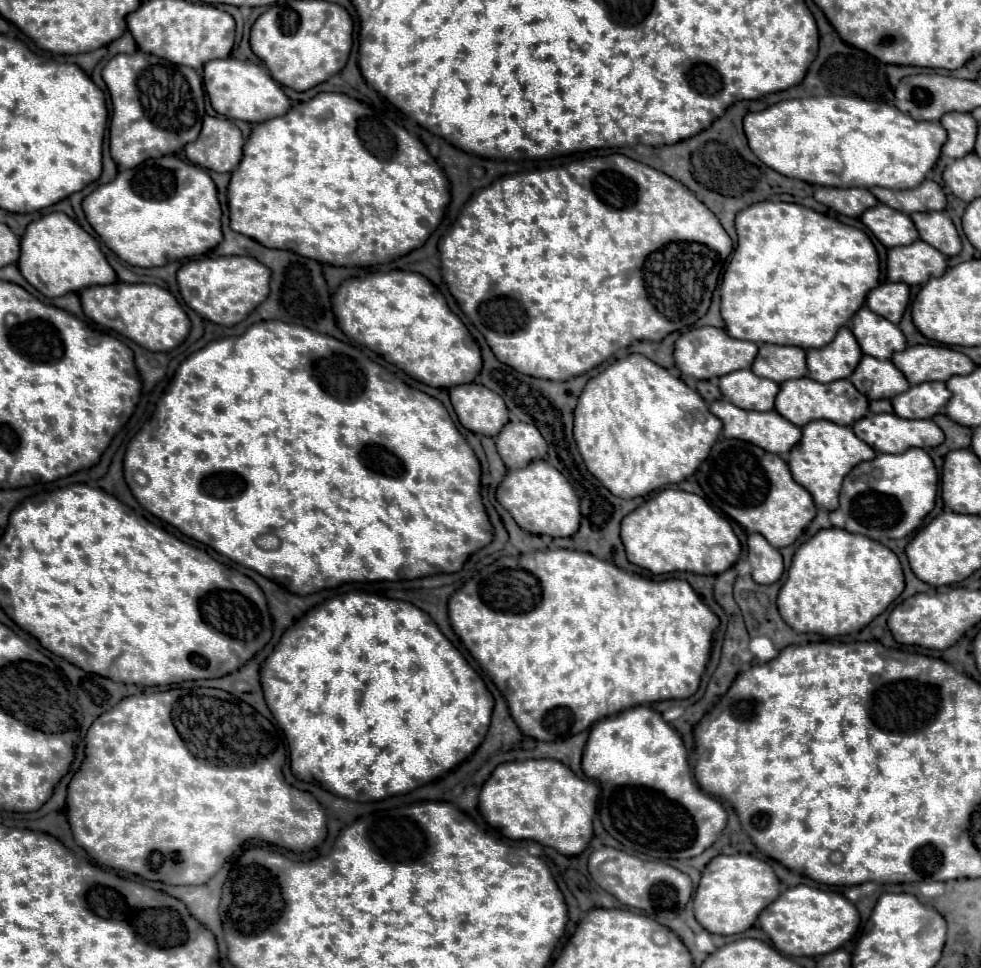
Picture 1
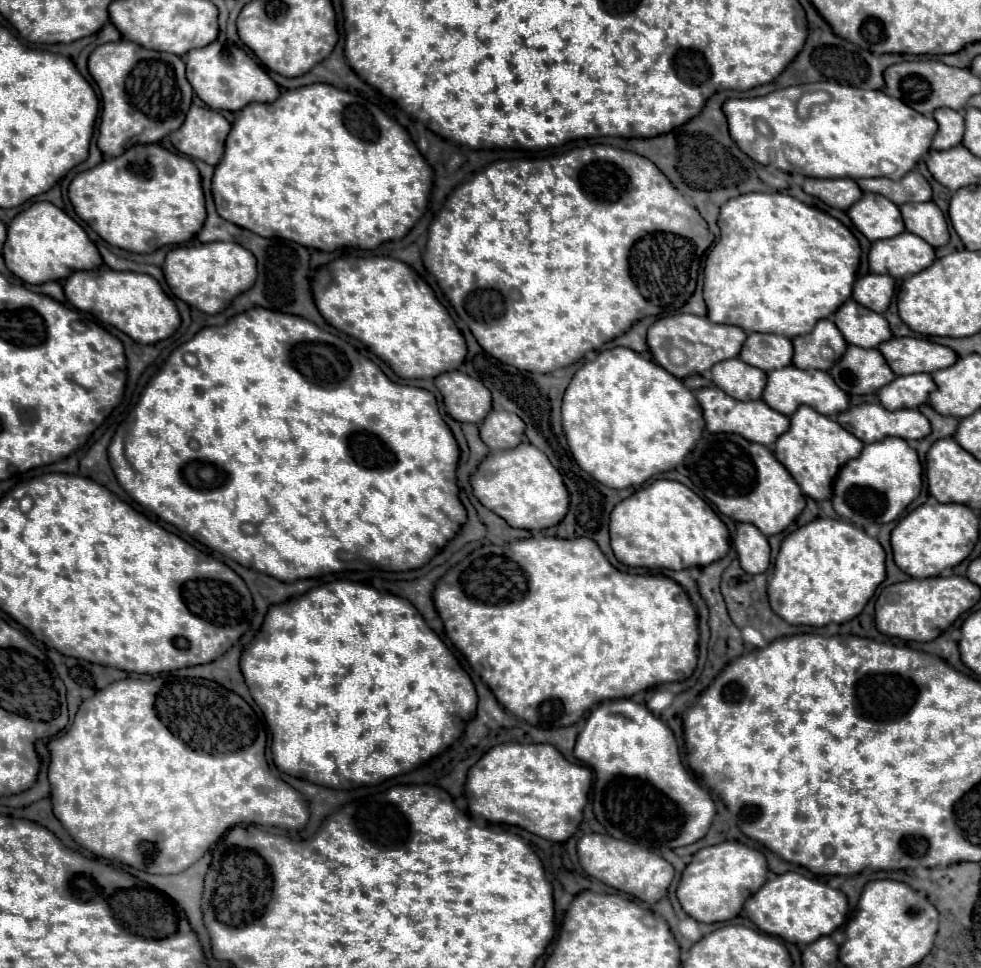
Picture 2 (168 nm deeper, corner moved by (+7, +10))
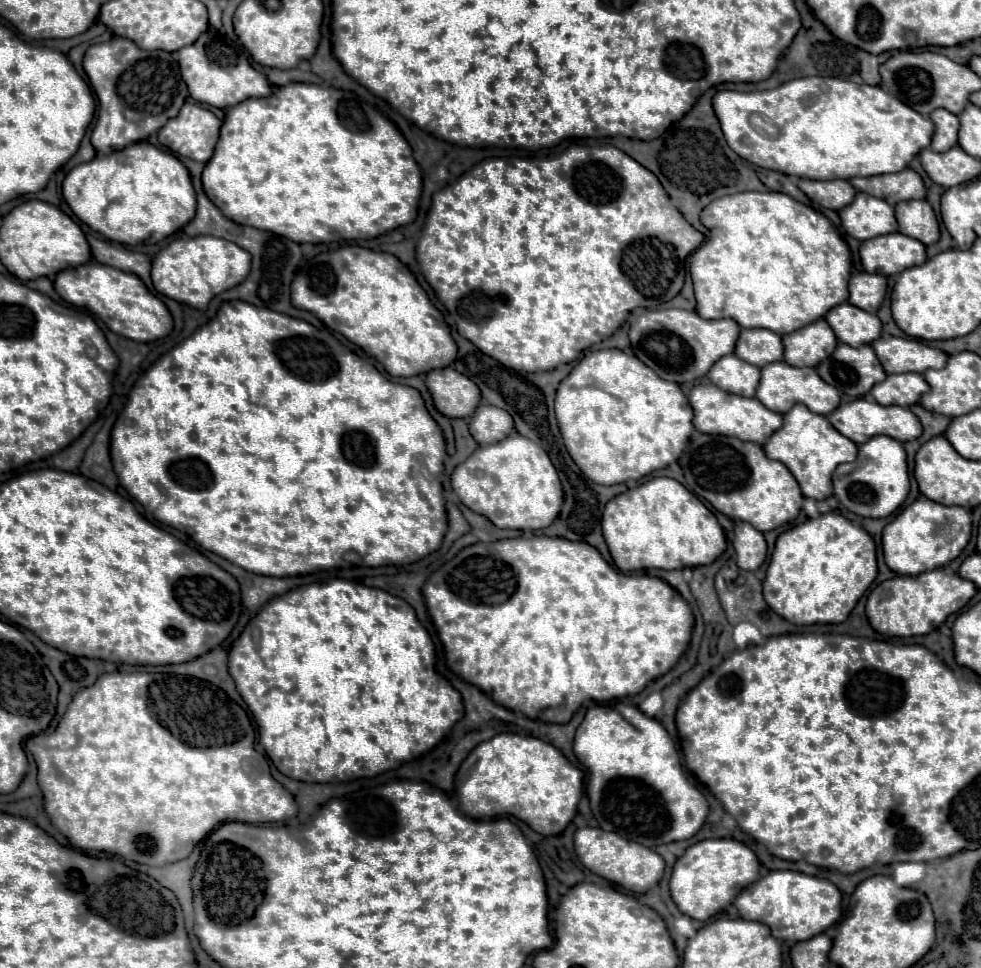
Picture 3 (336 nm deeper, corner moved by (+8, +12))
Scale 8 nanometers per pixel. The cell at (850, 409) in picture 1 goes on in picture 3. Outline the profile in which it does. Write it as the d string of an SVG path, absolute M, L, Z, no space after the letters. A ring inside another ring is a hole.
M773 362L773 364L761 368L757 400L765 408L779 412L779 414L785 414L787 410L791 410L793 404L805 404L811 412L823 414L823 416L833 412L841 402L839 392L833 386L829 386L825 380L821 380L819 374L815 372L815 368L795 368L795 366L789 366L787 362Z

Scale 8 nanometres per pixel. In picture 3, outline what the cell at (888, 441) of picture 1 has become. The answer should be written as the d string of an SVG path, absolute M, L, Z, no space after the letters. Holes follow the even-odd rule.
M857 398L845 406L839 406L837 410L833 410L827 420L833 424L835 430L839 430L843 436L847 436L849 440L853 440L855 444L865 444L869 438L873 436L889 436L893 440L899 440L899 442L907 442L907 440L915 440L921 436L923 428L921 428L921 422L919 418L909 410L909 408L903 408L903 406L881 406L869 398Z

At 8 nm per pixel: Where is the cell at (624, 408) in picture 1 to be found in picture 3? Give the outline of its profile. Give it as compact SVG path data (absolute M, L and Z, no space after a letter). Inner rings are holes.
M587 350L571 374L559 384L555 414L567 452L587 478L603 486L639 480L679 458L693 432L693 408L675 382L659 378L633 354L623 350Z

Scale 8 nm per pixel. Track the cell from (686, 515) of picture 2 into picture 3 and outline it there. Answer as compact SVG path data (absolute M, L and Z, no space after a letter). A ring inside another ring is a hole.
M651 478L645 484L611 498L601 518L603 538L615 566L623 572L641 568L693 568L711 564L727 546L715 514L673 478Z

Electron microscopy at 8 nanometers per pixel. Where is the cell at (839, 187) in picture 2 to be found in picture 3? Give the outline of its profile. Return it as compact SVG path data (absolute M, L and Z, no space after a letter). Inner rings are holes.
M801 178L797 186L807 198L823 208L841 210L855 198L855 188L847 180L809 180Z

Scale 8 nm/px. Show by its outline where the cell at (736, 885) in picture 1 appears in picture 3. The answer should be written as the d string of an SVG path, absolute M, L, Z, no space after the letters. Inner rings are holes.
M731 838L703 840L689 846L685 854L675 862L669 888L673 902L683 914L695 920L709 920L711 916L723 912L735 900L735 896L757 878L759 860L749 846Z

